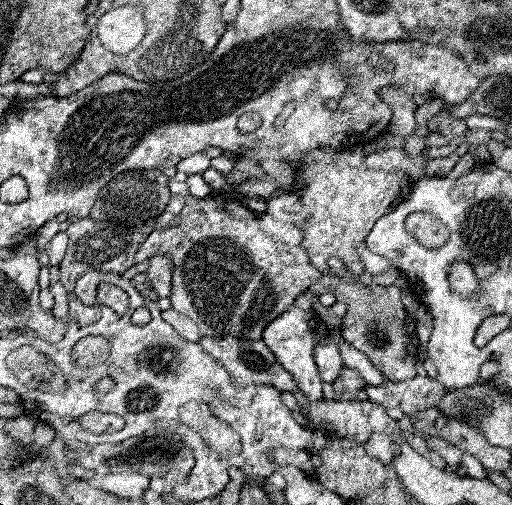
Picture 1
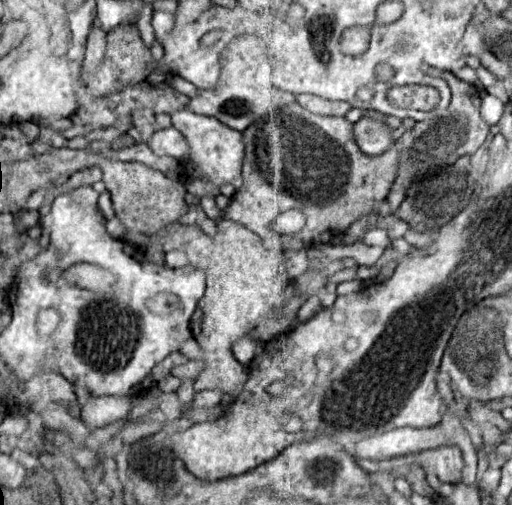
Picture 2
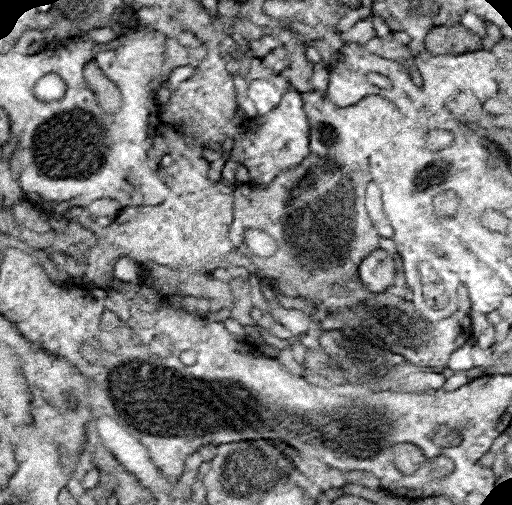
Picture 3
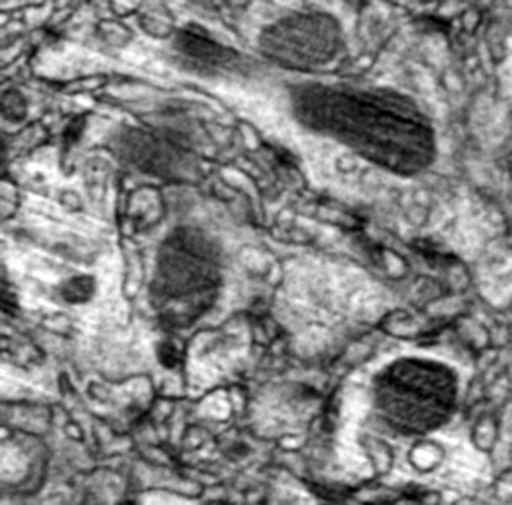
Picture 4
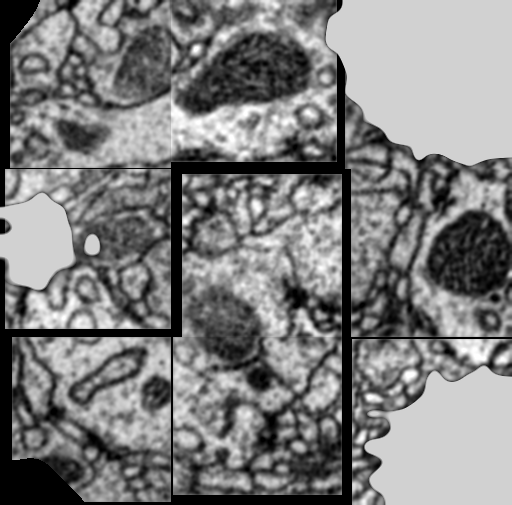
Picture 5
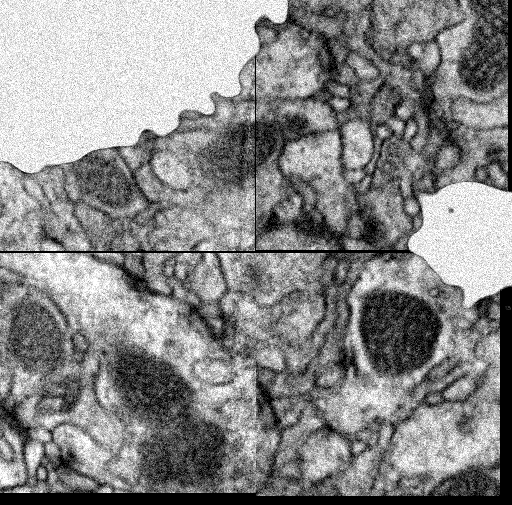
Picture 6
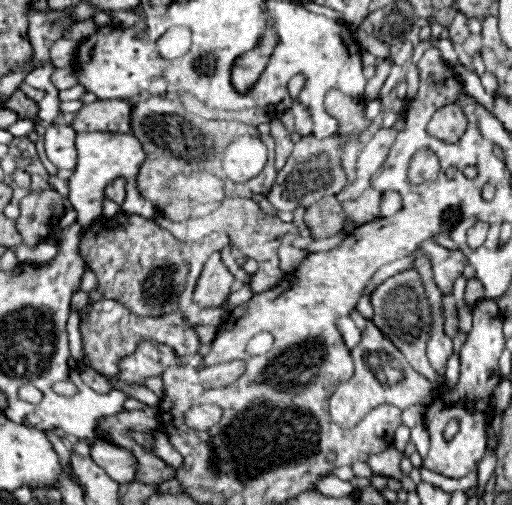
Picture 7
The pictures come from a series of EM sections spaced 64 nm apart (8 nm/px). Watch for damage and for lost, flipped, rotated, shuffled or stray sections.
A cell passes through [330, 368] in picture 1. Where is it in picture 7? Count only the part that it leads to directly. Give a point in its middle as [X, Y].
[59, 142]

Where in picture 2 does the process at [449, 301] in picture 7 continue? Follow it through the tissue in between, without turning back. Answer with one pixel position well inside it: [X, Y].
[480, 367]

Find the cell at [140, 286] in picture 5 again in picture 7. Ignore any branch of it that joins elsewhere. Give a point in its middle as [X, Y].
[283, 146]

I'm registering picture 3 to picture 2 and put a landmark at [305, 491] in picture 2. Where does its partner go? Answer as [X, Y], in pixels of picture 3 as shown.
[37, 396]

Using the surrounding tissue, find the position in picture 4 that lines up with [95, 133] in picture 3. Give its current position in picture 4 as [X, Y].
[391, 402]

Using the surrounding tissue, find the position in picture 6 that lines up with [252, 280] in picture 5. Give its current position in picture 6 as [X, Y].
[227, 215]

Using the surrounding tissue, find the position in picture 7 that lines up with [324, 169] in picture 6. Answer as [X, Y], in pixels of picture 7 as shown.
[99, 165]

